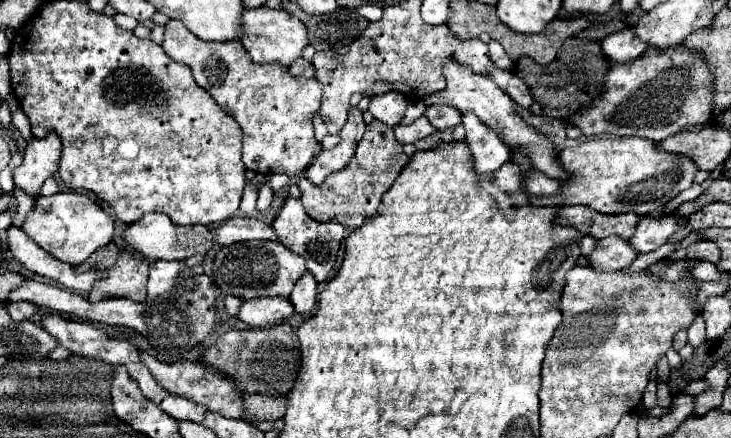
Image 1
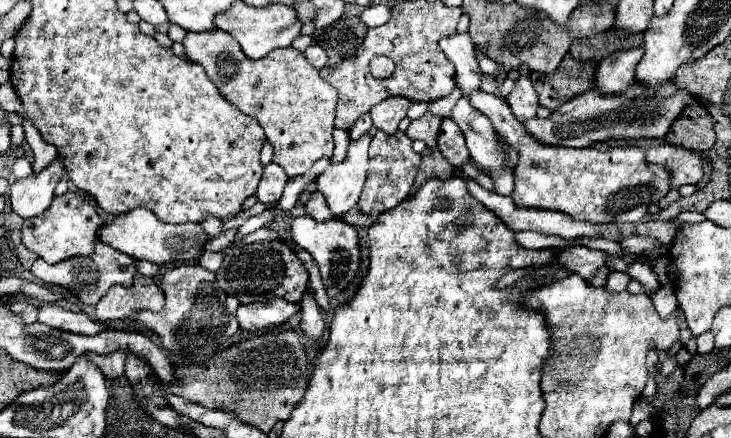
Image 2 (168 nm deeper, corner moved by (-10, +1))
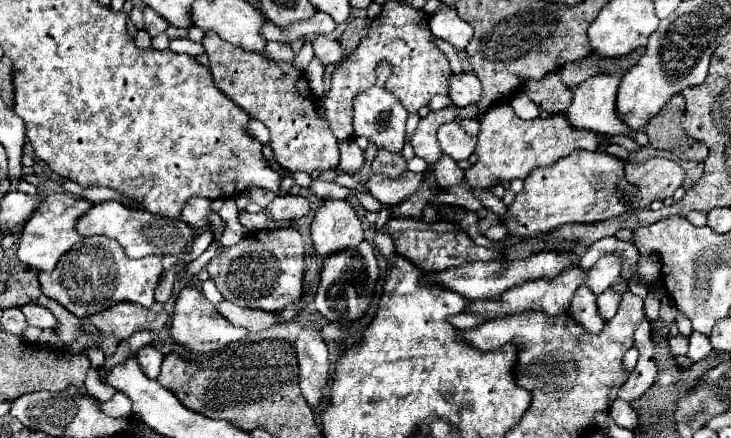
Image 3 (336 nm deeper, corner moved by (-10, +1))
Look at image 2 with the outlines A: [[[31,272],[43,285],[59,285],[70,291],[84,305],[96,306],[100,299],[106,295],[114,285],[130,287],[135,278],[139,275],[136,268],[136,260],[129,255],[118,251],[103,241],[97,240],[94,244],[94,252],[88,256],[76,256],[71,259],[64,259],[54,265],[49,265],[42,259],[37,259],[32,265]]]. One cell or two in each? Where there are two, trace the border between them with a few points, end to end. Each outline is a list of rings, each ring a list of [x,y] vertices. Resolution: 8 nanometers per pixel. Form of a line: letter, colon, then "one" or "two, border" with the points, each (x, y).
A: one

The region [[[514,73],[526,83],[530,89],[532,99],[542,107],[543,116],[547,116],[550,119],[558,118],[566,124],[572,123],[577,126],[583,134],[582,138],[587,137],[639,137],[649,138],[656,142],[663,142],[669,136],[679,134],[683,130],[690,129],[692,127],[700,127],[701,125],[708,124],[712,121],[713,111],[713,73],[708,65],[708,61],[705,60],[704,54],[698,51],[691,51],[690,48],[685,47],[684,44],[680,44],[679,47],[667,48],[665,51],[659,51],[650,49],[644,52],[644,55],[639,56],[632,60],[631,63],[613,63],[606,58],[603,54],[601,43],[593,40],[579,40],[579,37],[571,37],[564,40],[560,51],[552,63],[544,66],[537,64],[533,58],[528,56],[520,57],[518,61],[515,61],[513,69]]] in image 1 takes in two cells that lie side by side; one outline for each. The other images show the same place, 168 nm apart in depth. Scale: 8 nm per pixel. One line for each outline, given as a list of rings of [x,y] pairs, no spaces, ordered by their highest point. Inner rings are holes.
[[[571,37],[564,40],[556,58],[547,66],[537,64],[533,58],[524,56],[515,61],[513,71],[526,83],[532,99],[540,104],[543,116],[558,118],[566,123],[572,115],[591,107],[599,99],[604,76],[608,74],[611,65],[603,54],[599,41],[583,41],[579,37]]]
[[[680,44],[679,47],[665,51],[650,49],[631,63],[613,63],[604,76],[602,95],[591,104],[567,119],[566,124],[577,126],[587,137],[639,137],[663,142],[669,136],[679,134],[692,127],[700,127],[712,121],[713,111],[713,73],[704,54],[691,51]]]

